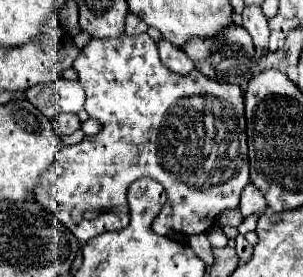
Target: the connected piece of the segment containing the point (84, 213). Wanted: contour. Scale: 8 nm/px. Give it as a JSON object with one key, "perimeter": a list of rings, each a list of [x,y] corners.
{"perimeter":[[[139,34],[139,36],[121,36],[121,38],[91,38],[91,42],[81,50],[81,54],[77,56],[77,60],[73,62],[73,68],[79,74],[79,82],[87,94],[85,100],[85,110],[91,118],[97,118],[101,122],[101,132],[95,136],[85,136],[83,142],[79,142],[77,146],[65,146],[59,154],[57,154],[57,162],[53,162],[53,166],[45,172],[45,176],[41,178],[41,186],[37,186],[37,194],[35,200],[39,204],[43,204],[47,210],[51,210],[67,228],[71,234],[75,234],[75,238],[79,242],[87,242],[103,232],[113,232],[113,230],[123,230],[129,224],[129,208],[127,208],[127,190],[129,186],[139,180],[139,178],[151,178],[157,180],[165,192],[167,192],[167,202],[161,208],[159,216],[155,218],[155,232],[161,236],[167,236],[169,232],[183,232],[183,234],[201,234],[207,232],[213,222],[215,216],[219,216],[223,210],[231,210],[231,208],[239,208],[239,200],[241,200],[241,192],[243,188],[251,182],[249,180],[249,160],[247,160],[247,134],[245,134],[245,110],[243,110],[243,90],[237,84],[227,84],[227,82],[219,82],[213,78],[203,76],[199,70],[193,70],[187,76],[179,76],[175,72],[171,72],[167,66],[161,64],[159,60],[159,50],[155,40],[149,34]]]}

